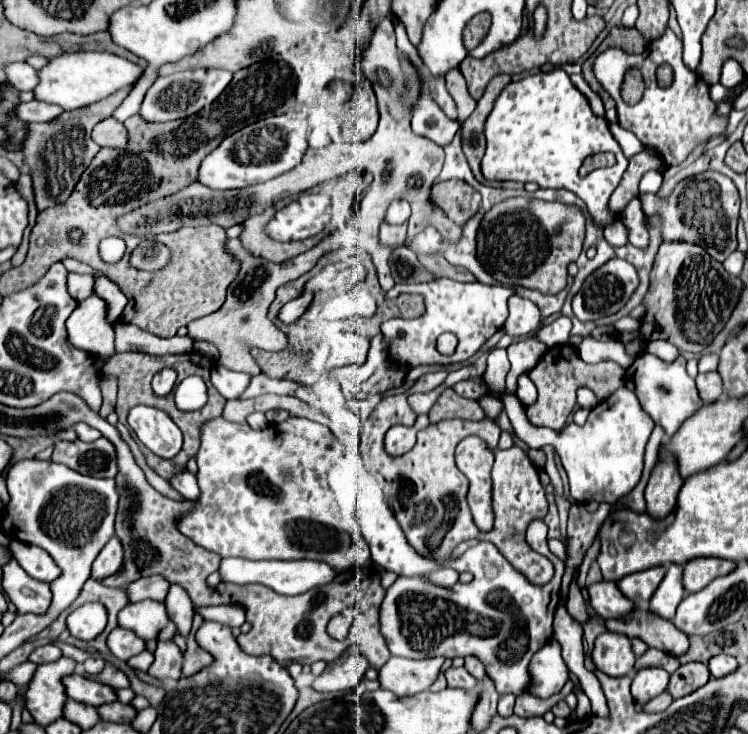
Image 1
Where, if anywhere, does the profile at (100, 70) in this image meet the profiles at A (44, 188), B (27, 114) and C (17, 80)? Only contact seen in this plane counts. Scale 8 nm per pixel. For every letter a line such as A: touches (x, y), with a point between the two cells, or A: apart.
A: touches (96, 102)
B: touches (51, 102)
C: touches (37, 81)

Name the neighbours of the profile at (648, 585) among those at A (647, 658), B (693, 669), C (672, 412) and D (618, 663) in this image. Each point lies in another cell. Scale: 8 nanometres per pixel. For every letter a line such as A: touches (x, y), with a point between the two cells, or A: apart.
A: apart
B: apart
C: apart
D: apart

